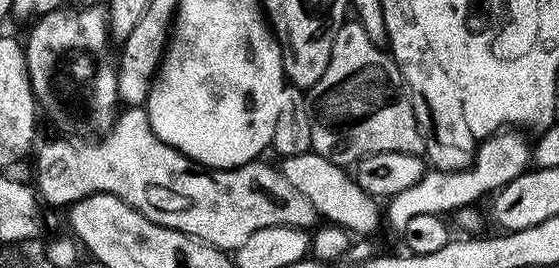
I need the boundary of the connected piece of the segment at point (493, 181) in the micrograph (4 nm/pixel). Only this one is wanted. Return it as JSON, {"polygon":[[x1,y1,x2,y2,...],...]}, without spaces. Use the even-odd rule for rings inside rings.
{"polygon":[[505,128,500,132,484,139,477,147,472,164,465,170,452,170,443,172,442,170,428,169,425,174,406,191,397,193,393,198,388,199,385,206,385,222,395,230,395,233,401,234,409,223,410,219,419,214,446,215,445,212,454,213,462,208,474,205,479,198,499,191,502,187,508,185,515,177,528,169,531,162,531,146,526,142,523,135,513,128]]}

